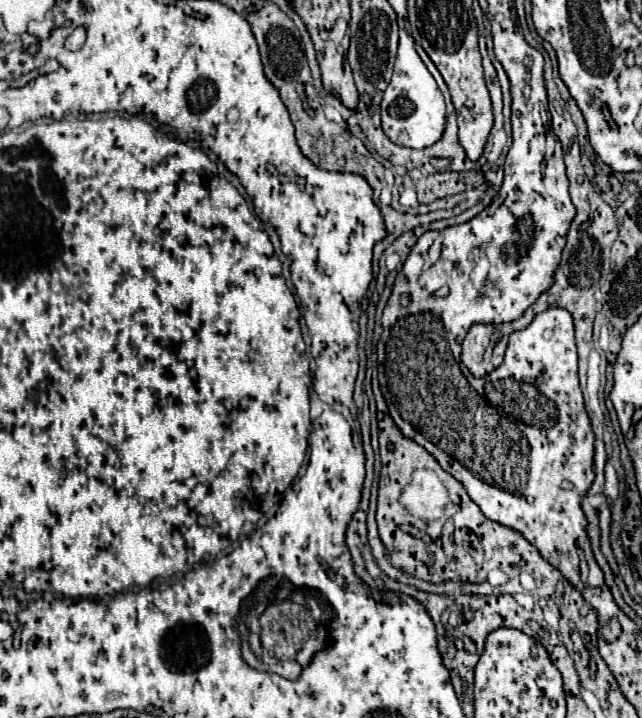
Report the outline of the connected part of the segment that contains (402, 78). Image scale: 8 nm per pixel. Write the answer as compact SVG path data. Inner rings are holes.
M405 28L399 30L399 53L397 53L391 83L383 93L381 121L383 121L385 135L395 145L411 147L411 149L431 147L433 143L441 139L443 129L445 129L445 99L433 75L429 73L429 69L417 55L415 41Z

